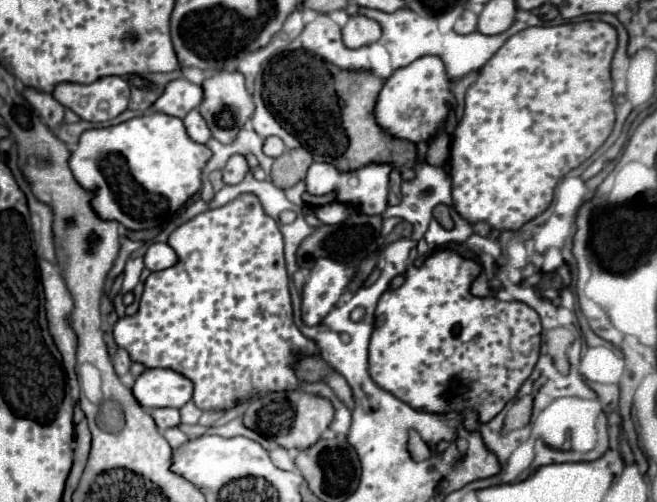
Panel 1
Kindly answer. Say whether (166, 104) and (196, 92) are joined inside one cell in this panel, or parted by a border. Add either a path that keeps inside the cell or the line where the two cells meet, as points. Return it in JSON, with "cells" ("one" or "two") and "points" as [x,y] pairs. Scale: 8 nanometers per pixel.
{"cells":"one","points":[[182,84]]}

